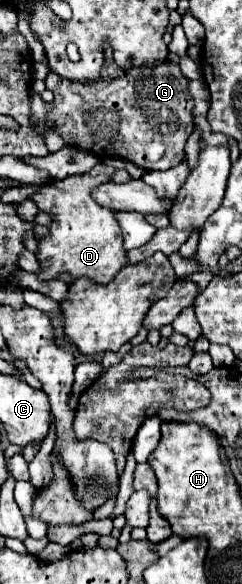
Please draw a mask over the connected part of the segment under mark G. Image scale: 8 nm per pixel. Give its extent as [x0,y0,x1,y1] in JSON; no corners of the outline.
[30,61,195,171]

